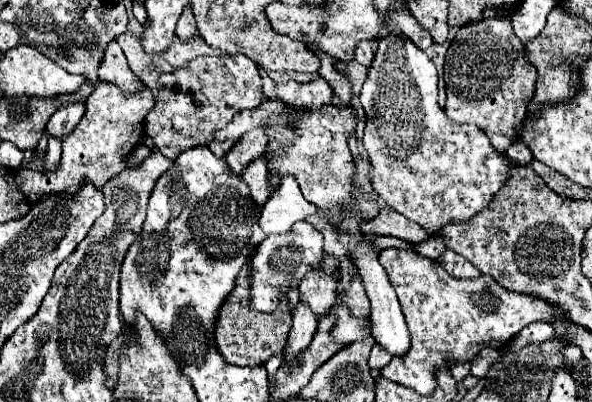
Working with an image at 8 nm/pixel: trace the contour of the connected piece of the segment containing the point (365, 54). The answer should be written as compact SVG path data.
M361 41L359 47L357 47L357 53L355 53L355 59L357 59L361 65L371 67L373 55L375 55L375 45L373 45L373 41Z

